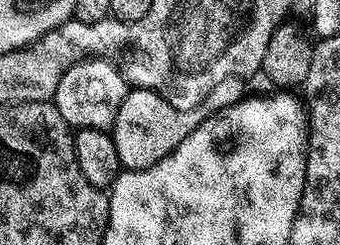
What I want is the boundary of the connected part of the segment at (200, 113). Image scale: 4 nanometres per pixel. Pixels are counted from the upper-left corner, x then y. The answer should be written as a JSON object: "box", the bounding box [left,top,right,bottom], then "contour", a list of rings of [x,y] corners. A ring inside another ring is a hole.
{"box":[111,87,221,170],"contour":[[[139,87],[130,89],[121,107],[117,110],[111,135],[118,160],[124,169],[144,170],[163,159],[198,128],[201,123],[217,114],[221,108],[216,97],[203,98],[201,104],[193,108],[179,110],[159,93]]]}

